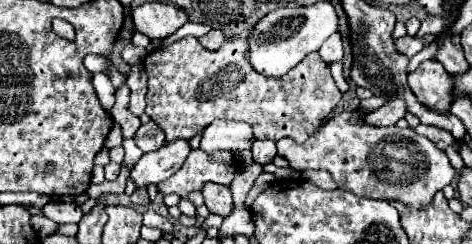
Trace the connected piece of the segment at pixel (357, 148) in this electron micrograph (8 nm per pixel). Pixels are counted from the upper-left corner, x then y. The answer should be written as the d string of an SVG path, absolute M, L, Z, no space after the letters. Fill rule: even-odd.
M358 112L336 114L302 144L282 138L276 142L276 146L278 154L284 156L290 162L290 168L294 170L308 170L308 168L328 170L338 188L342 190L350 190L366 198L398 200L414 208L426 208L432 202L432 196L446 184L450 184L456 176L456 170L450 166L448 156L442 150L438 150L428 138L417 134L411 128L364 124ZM388 142L402 143L402 146L408 142L416 142L415 149L420 153L420 162L414 160L404 162L400 158L388 156L386 154Z

